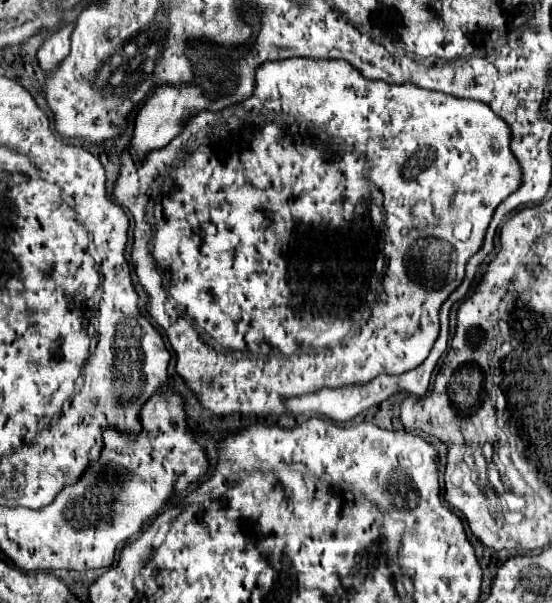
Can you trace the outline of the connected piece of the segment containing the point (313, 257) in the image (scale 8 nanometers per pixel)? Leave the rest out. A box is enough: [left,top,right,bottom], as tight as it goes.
[114,59,520,415]

